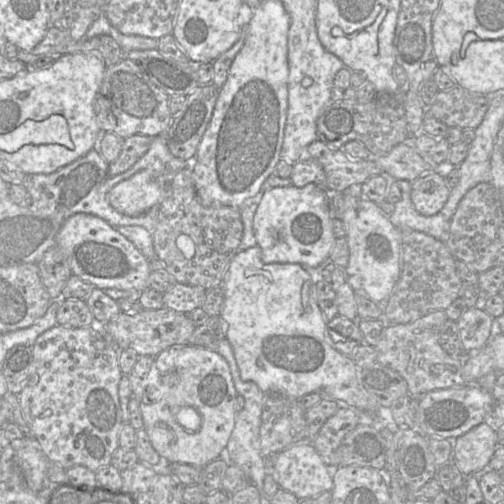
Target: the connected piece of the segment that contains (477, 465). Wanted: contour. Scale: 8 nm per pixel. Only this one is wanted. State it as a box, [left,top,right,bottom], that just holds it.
[452,422,497,477]

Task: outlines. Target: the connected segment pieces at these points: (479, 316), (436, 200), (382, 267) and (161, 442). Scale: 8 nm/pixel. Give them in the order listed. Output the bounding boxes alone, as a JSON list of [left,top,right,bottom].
[[456,307,493,351],[411,171,450,216],[341,193,401,305],[139,344,237,468]]

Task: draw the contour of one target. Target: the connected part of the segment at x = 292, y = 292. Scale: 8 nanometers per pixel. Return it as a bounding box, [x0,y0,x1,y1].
[220,245,380,415]

